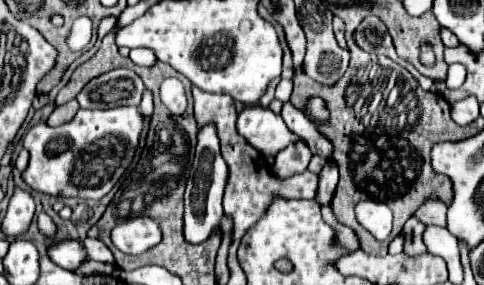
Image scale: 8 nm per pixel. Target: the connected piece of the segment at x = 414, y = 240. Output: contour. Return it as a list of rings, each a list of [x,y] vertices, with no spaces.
[[[416,217],[406,221],[406,225],[404,225],[404,253],[408,257],[420,255],[420,253],[428,253],[424,241],[422,241],[424,229],[426,229],[426,225],[420,219],[416,219]]]

